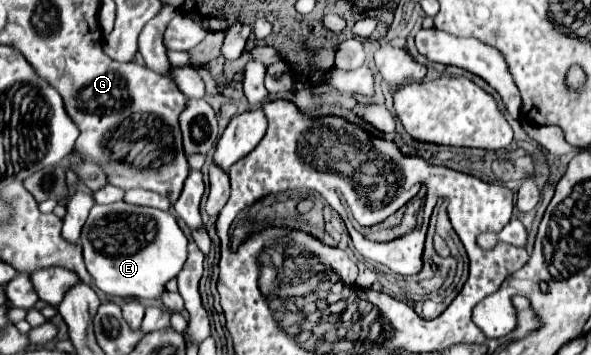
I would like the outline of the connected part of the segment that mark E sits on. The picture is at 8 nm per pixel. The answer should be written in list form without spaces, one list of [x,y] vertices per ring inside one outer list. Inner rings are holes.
[[[93,205],[81,233],[87,271],[95,285],[113,297],[159,299],[167,281],[177,279],[187,261],[187,237],[169,211],[129,205]]]

